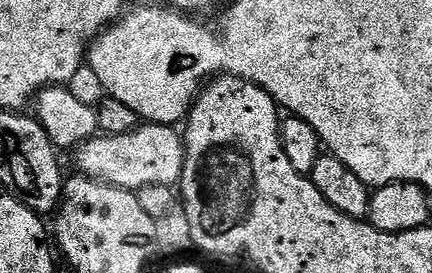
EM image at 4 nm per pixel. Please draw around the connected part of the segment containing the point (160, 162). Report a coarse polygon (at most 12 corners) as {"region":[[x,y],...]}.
{"region":[[141,125],[75,148],[75,170],[138,192],[175,188],[184,141]]}

